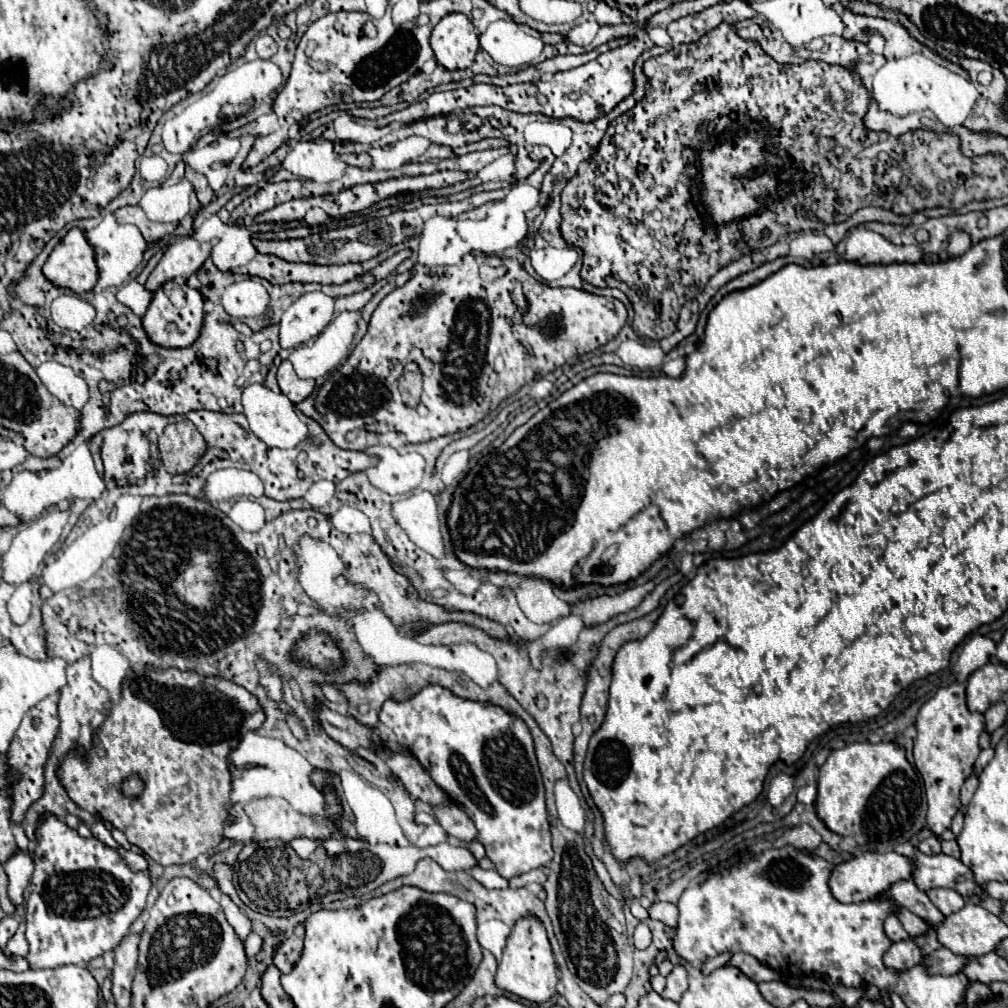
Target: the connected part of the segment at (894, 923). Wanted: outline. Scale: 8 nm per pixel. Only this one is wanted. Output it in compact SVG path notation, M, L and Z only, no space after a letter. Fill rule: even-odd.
M889 916L889 918L885 920L885 934L887 934L893 942L901 942L901 940L907 940L907 938L909 938L909 934L905 932L905 928L901 926L901 922L899 922L897 916Z

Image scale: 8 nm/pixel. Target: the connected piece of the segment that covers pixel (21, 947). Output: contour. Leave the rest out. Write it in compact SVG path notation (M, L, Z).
M21 926L17 930L17 934L7 942L7 948L5 952L11 956L11 954L17 954L17 956L25 956L27 954L27 940L25 940L25 926Z

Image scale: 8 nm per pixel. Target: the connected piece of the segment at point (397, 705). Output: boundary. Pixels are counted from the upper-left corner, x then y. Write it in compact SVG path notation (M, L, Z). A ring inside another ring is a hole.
M427 686L405 702L387 700L387 704L381 708L379 720L395 732L401 744L407 744L409 752L431 774L435 784L441 786L447 796L451 796L451 802L467 812L467 816L475 822L479 842L485 846L487 858L493 860L495 870L503 878L515 878L551 862L553 848L547 820L549 814L545 808L545 790L535 760L533 740L523 720L507 716L503 708L463 700L439 686Z

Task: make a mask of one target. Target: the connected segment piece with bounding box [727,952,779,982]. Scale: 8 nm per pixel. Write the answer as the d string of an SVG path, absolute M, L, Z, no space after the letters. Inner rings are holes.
M733 954L727 962L727 966L735 966L739 968L747 978L751 978L753 982L763 982L763 980L779 980L779 974L763 964L759 964L753 956L749 954Z

